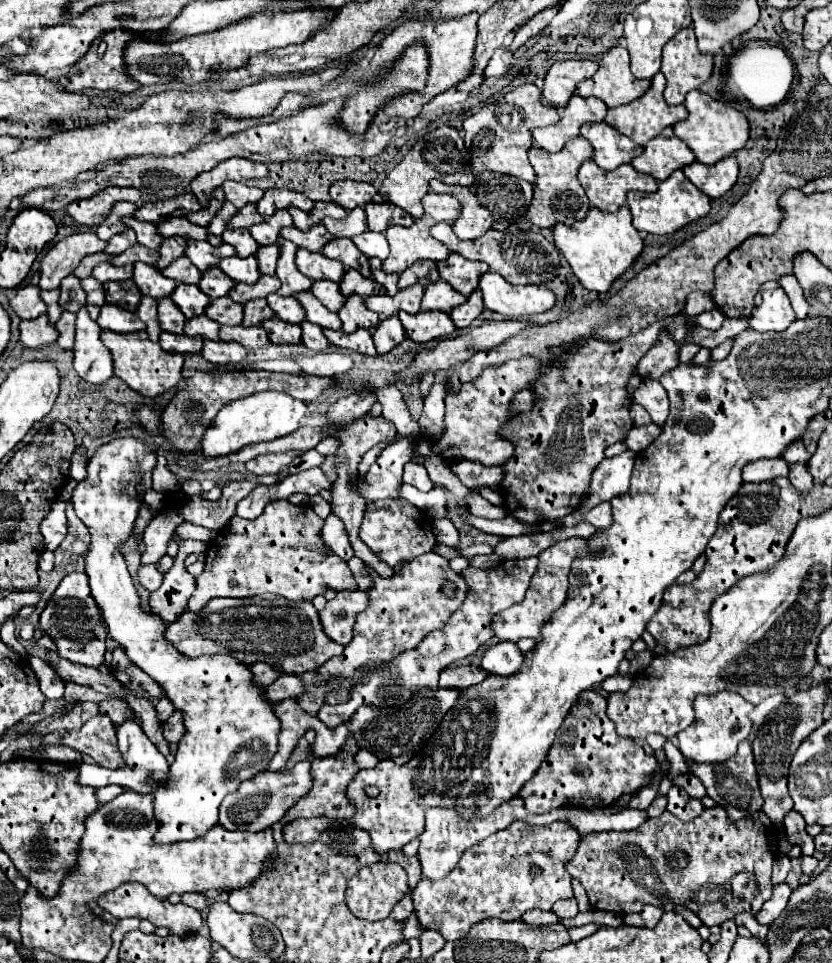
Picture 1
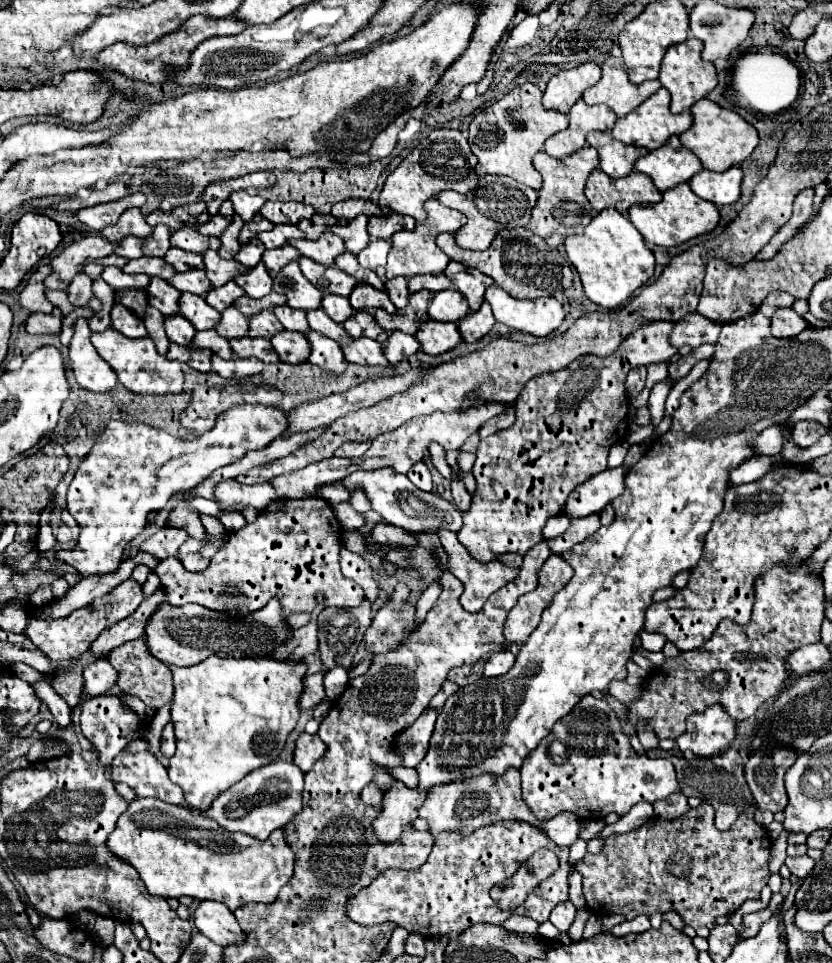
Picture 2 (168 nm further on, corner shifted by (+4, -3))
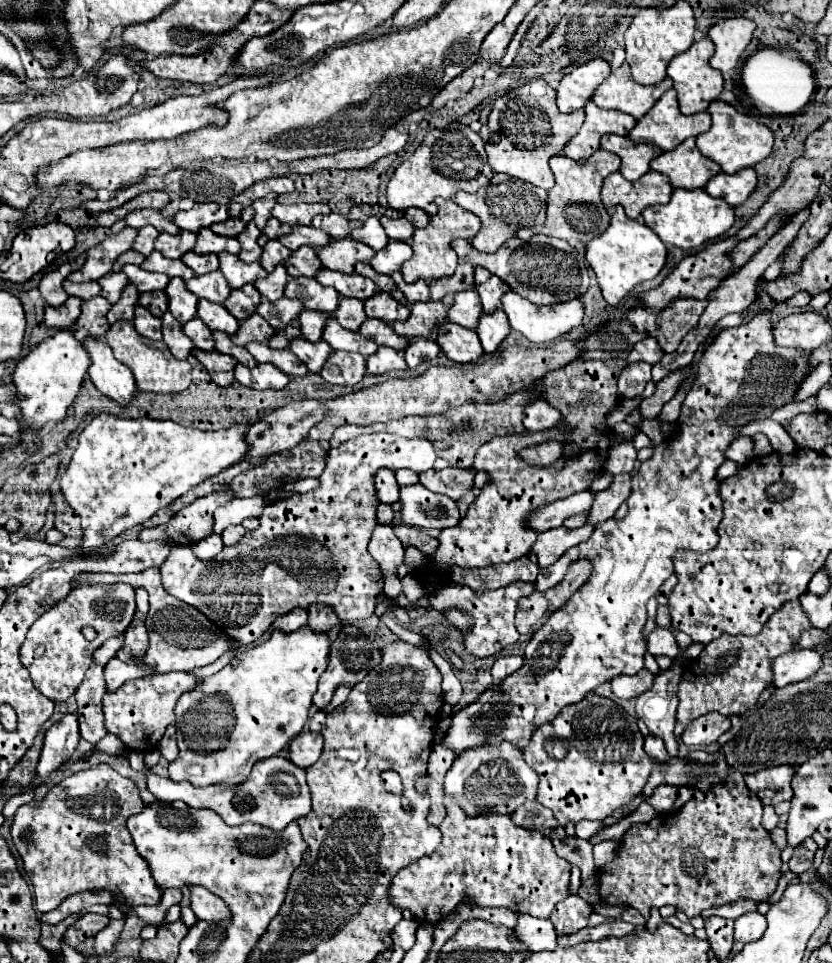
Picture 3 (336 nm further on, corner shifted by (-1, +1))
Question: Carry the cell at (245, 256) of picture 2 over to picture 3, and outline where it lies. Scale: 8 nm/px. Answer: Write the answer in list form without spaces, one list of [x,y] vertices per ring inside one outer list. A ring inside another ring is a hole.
[[[269,239],[269,241],[265,243],[265,247],[263,247],[263,255],[261,255],[259,263],[261,263],[261,267],[269,273],[269,271],[273,271],[275,265],[283,263],[283,259],[285,259],[287,255],[291,255],[291,251],[289,251],[287,247],[283,247],[283,245],[281,245],[279,241],[275,241],[275,239]]]

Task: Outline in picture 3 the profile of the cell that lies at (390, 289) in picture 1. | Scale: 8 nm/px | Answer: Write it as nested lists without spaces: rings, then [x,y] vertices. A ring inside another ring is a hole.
[[[417,279],[417,283],[413,283],[413,287],[405,287],[405,299],[409,303],[415,301],[429,301],[429,285],[423,279]]]

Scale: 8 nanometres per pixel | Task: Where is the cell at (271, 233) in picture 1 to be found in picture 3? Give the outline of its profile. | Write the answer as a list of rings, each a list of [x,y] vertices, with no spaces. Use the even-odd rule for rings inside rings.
[[[293,227],[293,231],[289,235],[281,235],[277,237],[277,241],[281,245],[285,245],[287,249],[295,251],[297,247],[301,245],[309,245],[309,247],[321,247],[325,243],[329,243],[329,235],[321,229],[315,229],[315,227]]]

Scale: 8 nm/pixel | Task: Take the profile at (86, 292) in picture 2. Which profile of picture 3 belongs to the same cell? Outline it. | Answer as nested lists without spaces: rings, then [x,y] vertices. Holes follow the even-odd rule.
[[[109,273],[109,275],[103,275],[101,279],[97,279],[97,283],[101,285],[101,295],[105,299],[109,299],[109,303],[117,303],[123,287],[127,285],[127,275],[125,273]]]

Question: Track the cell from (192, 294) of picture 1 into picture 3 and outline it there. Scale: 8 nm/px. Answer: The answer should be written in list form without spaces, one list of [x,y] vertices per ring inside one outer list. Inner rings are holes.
[[[199,299],[199,303],[197,303],[197,317],[201,317],[203,323],[211,331],[219,329],[219,331],[225,331],[225,333],[233,335],[237,331],[237,327],[239,327],[239,321],[223,305],[209,303],[207,299]]]

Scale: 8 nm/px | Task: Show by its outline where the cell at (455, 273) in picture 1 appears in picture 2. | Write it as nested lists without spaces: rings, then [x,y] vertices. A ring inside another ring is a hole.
[[[452,261],[444,275],[448,275],[454,283],[454,287],[468,299],[468,305],[472,311],[478,311],[480,305],[484,303],[484,291],[494,285],[494,281],[490,277],[486,277],[484,273],[472,269],[472,267],[464,267],[456,261]]]

